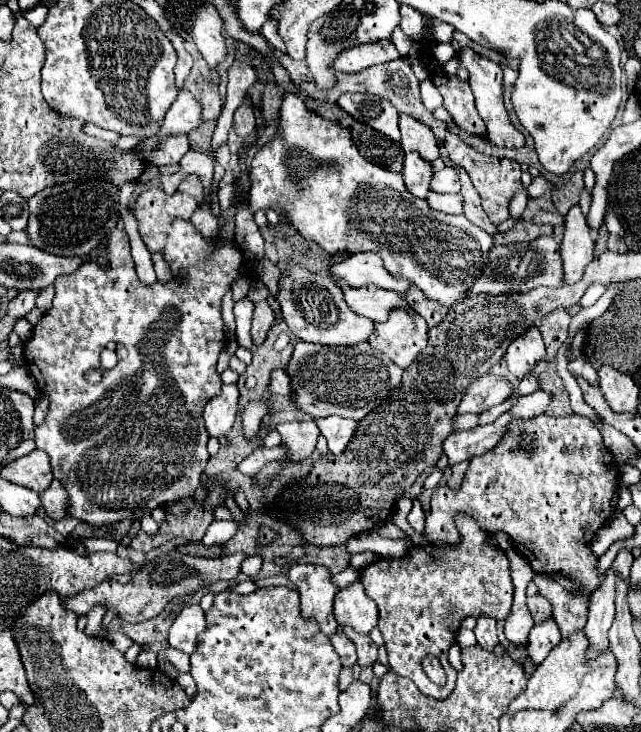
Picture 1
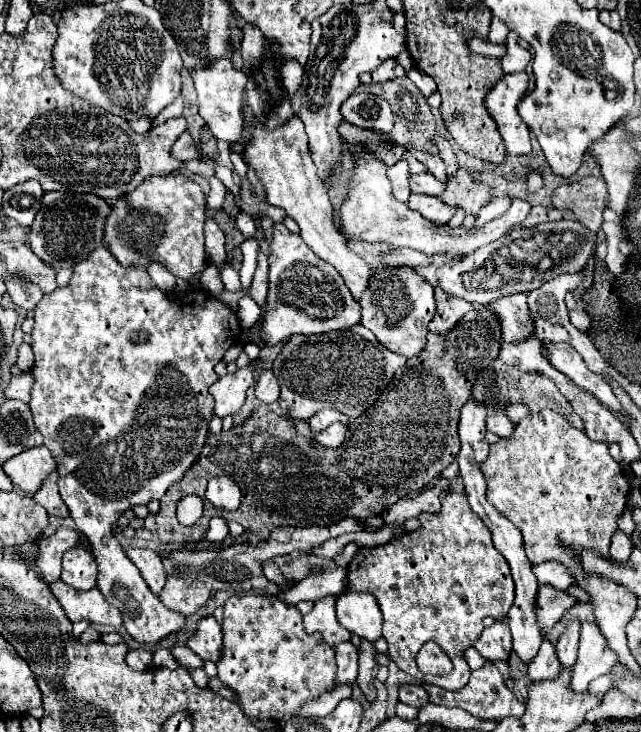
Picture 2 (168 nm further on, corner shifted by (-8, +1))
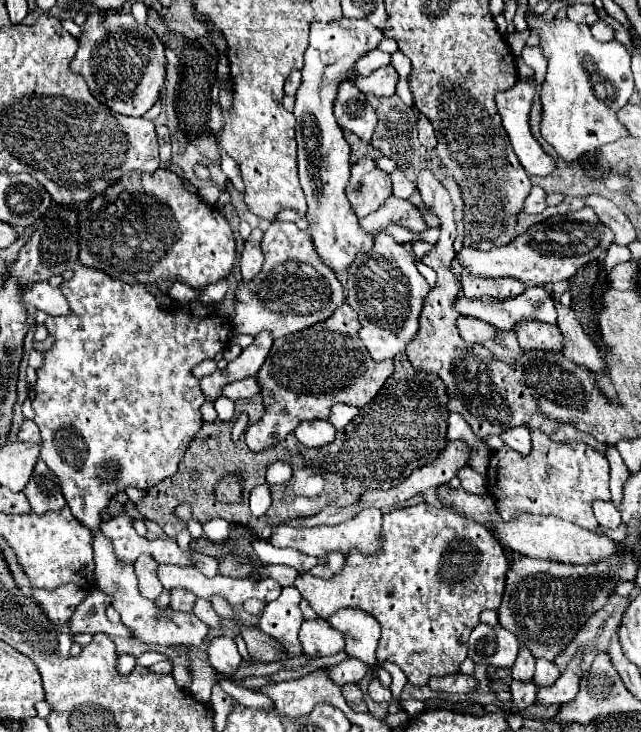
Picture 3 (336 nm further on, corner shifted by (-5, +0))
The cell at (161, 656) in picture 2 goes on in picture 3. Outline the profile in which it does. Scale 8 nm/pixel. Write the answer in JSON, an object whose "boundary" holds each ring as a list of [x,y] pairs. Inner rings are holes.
{"boundary":[[[147,651],[147,653],[143,653],[141,657],[137,657],[135,661],[137,661],[137,665],[141,665],[141,667],[151,667],[151,665],[155,665],[155,663],[159,663],[159,661],[171,661],[171,659],[169,659],[167,655],[163,655],[163,653]]]}

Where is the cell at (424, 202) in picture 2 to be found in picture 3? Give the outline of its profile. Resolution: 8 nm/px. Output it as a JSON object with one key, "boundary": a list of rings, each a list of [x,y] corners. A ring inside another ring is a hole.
{"boundary":[[[395,197],[387,199],[375,213],[369,213],[367,217],[363,217],[359,221],[359,225],[365,233],[377,233],[379,229],[383,229],[389,223],[407,227],[411,231],[429,229],[417,207],[413,207],[407,199],[395,199]]]}

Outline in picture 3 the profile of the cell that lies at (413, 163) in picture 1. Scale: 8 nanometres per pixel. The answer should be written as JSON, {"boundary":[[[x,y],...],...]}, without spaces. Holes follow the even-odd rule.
{"boundary":[[[363,157],[351,165],[351,177],[345,187],[345,195],[349,199],[351,211],[361,219],[383,205],[387,197],[391,197],[389,177],[385,171],[375,167],[373,159]]]}

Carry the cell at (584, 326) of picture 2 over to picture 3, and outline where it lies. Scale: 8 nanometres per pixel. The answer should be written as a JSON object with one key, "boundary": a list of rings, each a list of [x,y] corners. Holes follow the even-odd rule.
{"boundary":[[[565,291],[559,297],[559,301],[567,307],[563,307],[555,297],[553,297],[553,301],[557,307],[557,327],[563,333],[563,353],[567,357],[571,357],[571,361],[575,361],[577,365],[587,365],[597,375],[599,389],[603,389],[603,393],[609,393],[609,397],[615,397],[615,389],[611,385],[609,377],[603,373],[603,361],[597,353],[595,343],[591,341],[589,335],[585,335],[583,327],[575,319],[573,309],[569,307],[571,305],[571,293]]]}

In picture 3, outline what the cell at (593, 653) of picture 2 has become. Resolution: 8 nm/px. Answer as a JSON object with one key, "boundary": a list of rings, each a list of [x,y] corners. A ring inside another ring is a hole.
{"boundary":[[[577,655],[567,671],[555,681],[555,685],[551,687],[543,687],[537,691],[537,697],[535,697],[535,705],[563,705],[567,701],[573,701],[577,691],[579,691],[579,663],[581,663],[581,657]]]}

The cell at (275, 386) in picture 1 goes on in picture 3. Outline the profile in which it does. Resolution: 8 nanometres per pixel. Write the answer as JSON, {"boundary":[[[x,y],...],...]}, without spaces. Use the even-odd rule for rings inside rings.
{"boundary":[[[247,377],[247,379],[241,379],[241,381],[233,381],[233,383],[227,383],[221,391],[225,397],[237,401],[237,399],[247,399],[247,397],[253,397],[259,393],[259,383],[255,377]]]}

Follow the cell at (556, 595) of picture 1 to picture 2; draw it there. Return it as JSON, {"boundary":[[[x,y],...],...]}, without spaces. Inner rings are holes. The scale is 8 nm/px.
{"boundary":[[[574,618],[568,622],[566,632],[556,642],[558,660],[562,666],[574,666],[578,656],[578,644],[580,644],[580,620]]]}

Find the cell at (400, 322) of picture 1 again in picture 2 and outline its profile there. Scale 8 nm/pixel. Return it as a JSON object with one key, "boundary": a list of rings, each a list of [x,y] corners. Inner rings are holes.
{"boundary":[[[378,270],[378,280],[370,284],[366,296],[360,300],[362,306],[362,326],[374,332],[380,344],[388,350],[398,352],[406,358],[418,356],[426,346],[428,320],[436,312],[434,290],[426,280],[418,280],[414,272],[382,272]]]}

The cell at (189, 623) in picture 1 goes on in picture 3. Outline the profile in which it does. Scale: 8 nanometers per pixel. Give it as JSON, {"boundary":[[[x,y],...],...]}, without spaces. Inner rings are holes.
{"boundary":[[[229,637],[211,639],[207,645],[207,653],[209,653],[209,663],[219,673],[235,673],[243,663],[235,641]]]}

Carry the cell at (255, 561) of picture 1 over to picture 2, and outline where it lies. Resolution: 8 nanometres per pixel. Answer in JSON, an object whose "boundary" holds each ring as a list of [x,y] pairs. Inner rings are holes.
{"boundary":[[[272,560],[264,562],[264,576],[266,576],[270,582],[276,582],[280,588],[284,588],[284,586],[290,586],[290,584],[292,584],[292,580],[284,580],[284,576],[282,576],[280,568],[278,568],[278,566],[274,566],[274,562],[272,562]]]}

